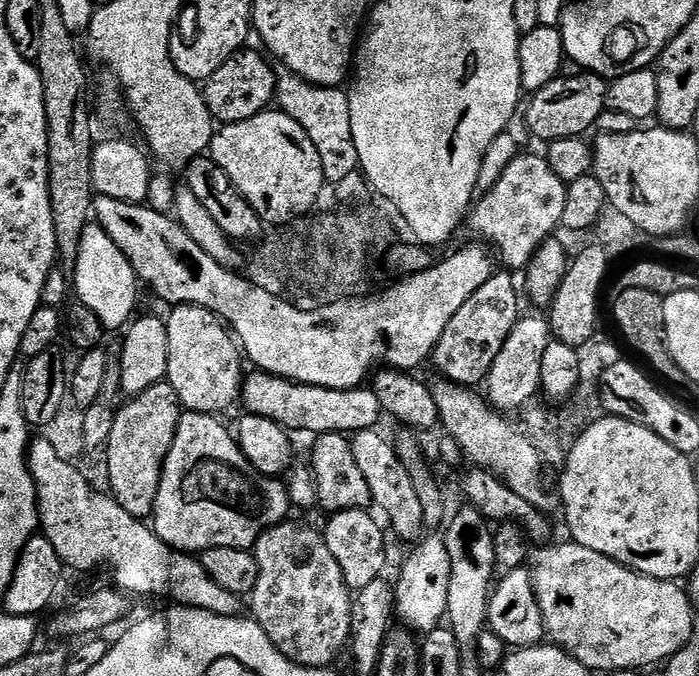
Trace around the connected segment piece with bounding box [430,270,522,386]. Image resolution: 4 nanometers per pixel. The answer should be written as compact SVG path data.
M508 270L493 271L485 284L475 294L470 294L470 302L450 318L450 326L442 330L442 338L430 357L430 364L437 368L441 377L465 386L483 385L487 381L490 366L494 366L494 358L498 358L498 350L502 350L506 338L510 338L510 330L514 330L522 315L522 296L520 292L516 293L512 276Z

